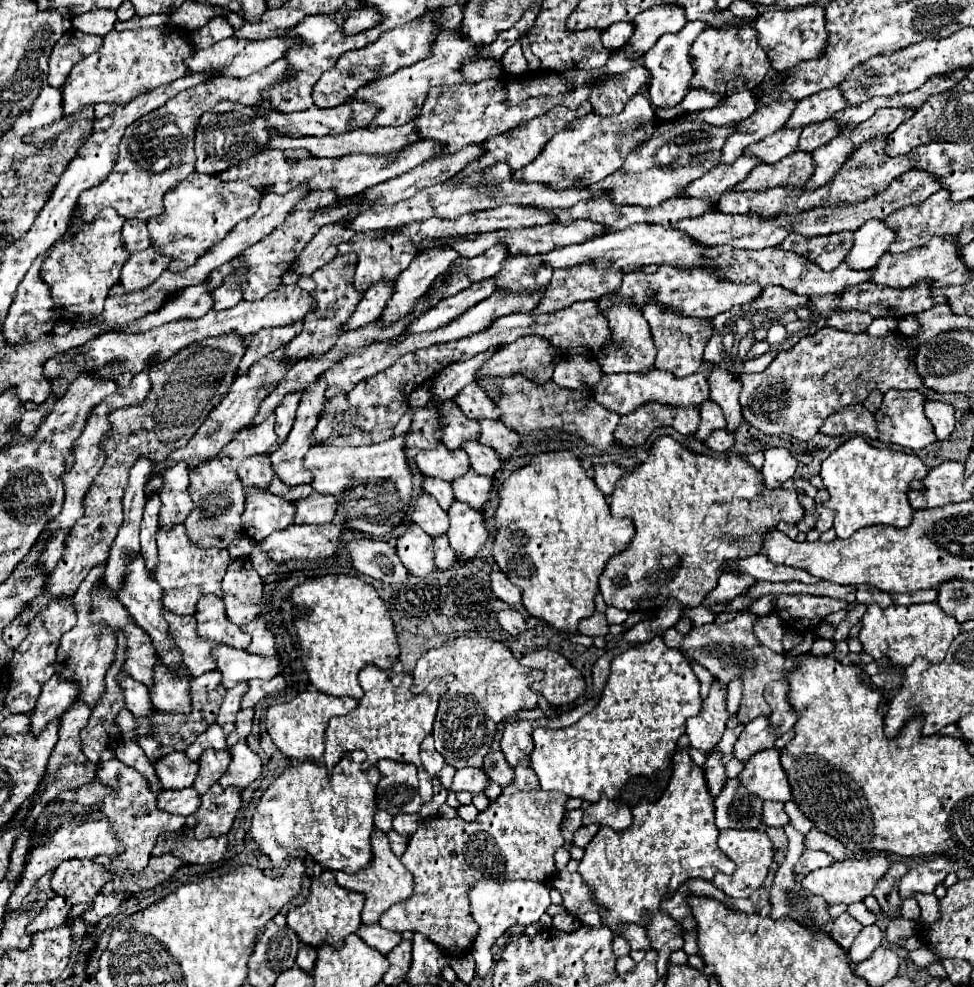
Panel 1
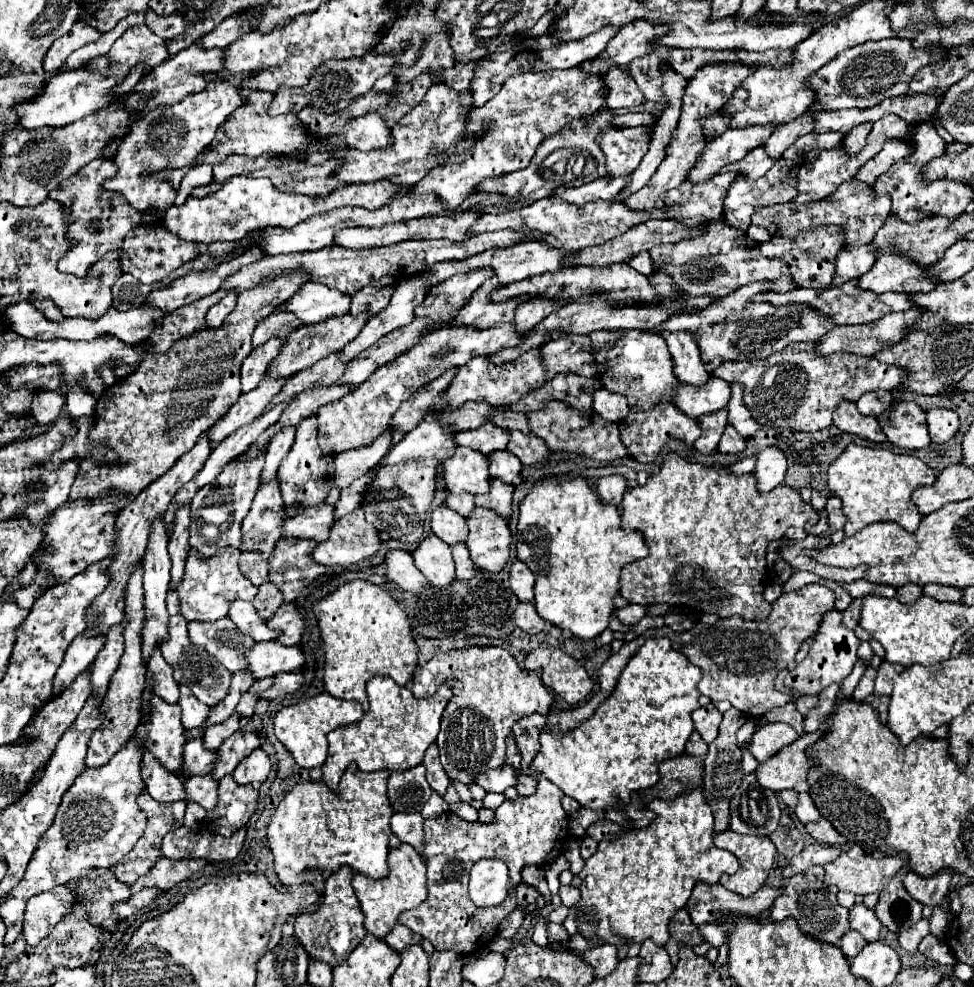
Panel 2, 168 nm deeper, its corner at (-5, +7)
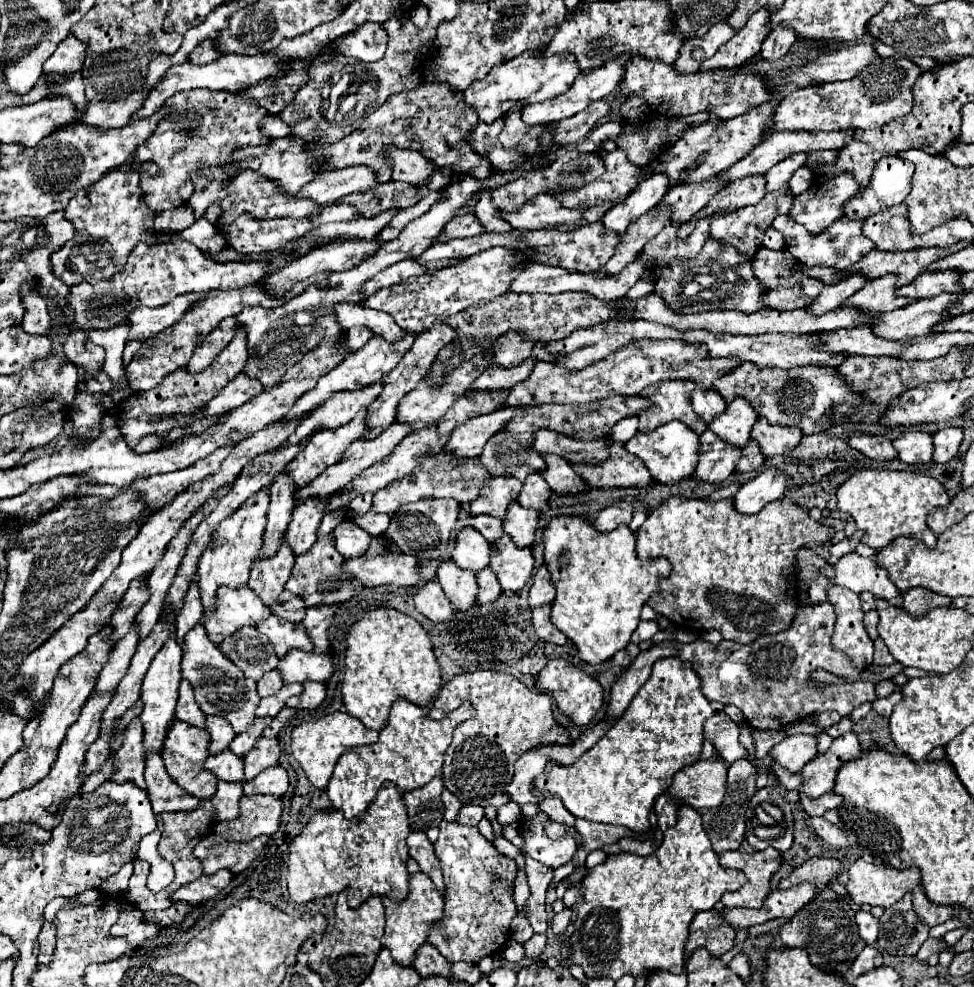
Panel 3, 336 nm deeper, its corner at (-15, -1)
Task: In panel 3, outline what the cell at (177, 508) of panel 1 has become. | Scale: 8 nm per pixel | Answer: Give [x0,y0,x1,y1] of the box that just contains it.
[177,576,201,646]

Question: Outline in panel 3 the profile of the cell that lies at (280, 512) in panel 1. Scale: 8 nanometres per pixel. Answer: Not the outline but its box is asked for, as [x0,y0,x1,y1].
[333,520,371,558]

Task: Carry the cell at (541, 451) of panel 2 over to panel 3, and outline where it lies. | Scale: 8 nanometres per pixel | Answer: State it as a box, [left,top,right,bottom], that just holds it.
[539,454,585,494]

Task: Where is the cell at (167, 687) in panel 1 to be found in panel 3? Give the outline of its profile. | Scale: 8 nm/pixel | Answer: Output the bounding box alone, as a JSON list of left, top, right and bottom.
[205,714,235,754]

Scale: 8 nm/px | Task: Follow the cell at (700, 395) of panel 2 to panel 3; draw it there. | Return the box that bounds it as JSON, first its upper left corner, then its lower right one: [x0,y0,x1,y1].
[707,398,757,446]

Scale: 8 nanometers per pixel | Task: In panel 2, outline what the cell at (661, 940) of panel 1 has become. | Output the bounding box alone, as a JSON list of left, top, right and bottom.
[665,908,703,964]

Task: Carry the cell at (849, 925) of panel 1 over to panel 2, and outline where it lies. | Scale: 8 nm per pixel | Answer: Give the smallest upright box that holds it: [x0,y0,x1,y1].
[839,930,867,958]

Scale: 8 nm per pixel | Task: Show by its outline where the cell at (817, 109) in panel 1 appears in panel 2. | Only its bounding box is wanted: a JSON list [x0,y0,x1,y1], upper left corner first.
[763,112,813,160]

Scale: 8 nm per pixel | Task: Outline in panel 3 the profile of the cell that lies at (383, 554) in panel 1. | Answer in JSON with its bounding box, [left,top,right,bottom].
[413,580,455,622]

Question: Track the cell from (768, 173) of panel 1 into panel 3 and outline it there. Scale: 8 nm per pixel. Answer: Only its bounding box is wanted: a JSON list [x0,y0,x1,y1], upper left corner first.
[711,186,793,256]

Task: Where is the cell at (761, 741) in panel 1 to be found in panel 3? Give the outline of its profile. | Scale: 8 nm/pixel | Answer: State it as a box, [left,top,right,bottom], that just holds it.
[769,734,817,772]

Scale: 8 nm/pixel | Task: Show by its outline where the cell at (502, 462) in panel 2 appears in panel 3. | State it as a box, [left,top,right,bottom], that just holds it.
[517,472,551,510]

